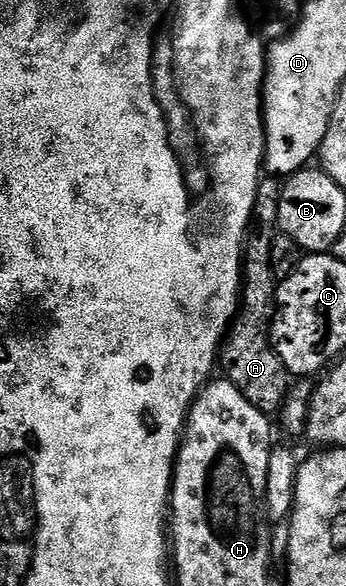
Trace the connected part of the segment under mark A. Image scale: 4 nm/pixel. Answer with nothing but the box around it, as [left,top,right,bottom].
[219,187,290,413]

